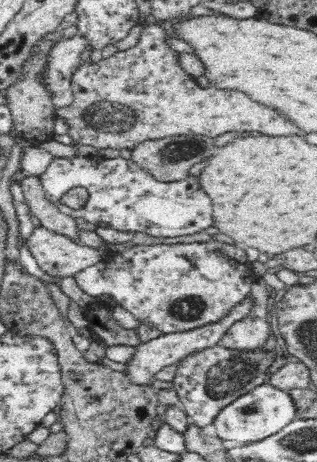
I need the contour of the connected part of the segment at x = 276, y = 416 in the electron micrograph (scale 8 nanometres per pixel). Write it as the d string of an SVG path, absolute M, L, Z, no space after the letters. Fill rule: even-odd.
M261 382L256 388L225 406L216 416L214 426L218 437L227 443L250 445L260 442L260 440L280 432L288 424L292 424L297 419L297 413L296 403L288 391Z

